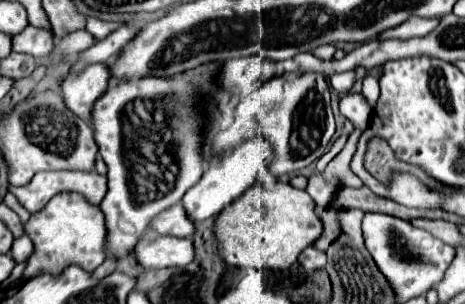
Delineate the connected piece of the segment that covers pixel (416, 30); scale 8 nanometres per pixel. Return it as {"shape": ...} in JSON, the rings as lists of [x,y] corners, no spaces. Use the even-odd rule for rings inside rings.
{"shape":[[[408,18],[402,26],[390,28],[386,32],[382,32],[378,36],[378,40],[388,40],[388,38],[396,38],[396,40],[408,40],[408,38],[416,38],[416,36],[426,36],[428,32],[432,32],[432,28],[436,28],[438,20],[420,20],[420,18]]]}

